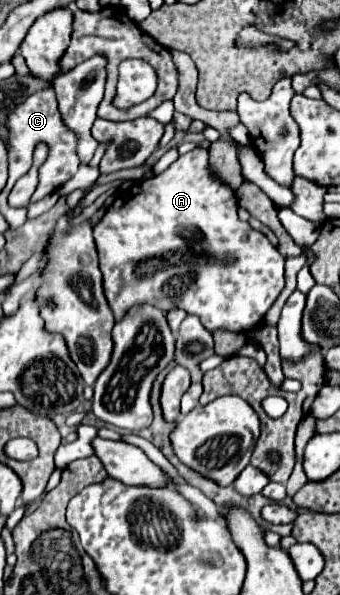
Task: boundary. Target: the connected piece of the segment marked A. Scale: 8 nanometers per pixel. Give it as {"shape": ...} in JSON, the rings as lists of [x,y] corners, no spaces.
{"shape":[[[194,149],[186,155],[180,155],[176,163],[172,163],[166,171],[162,171],[160,175],[148,177],[142,183],[132,185],[130,189],[122,191],[114,203],[108,207],[106,215],[100,219],[100,223],[94,227],[94,241],[96,241],[96,249],[98,249],[98,259],[100,259],[100,271],[104,275],[104,293],[106,299],[114,311],[116,321],[122,319],[122,315],[138,303],[150,303],[162,311],[170,311],[170,309],[184,309],[186,313],[198,315],[202,325],[214,333],[218,329],[226,329],[226,331],[234,331],[234,333],[250,333],[254,329],[258,329],[258,325],[264,323],[264,315],[268,313],[268,309],[274,305],[274,301],[278,299],[280,291],[284,289],[284,257],[278,253],[278,249],[256,229],[252,229],[246,221],[238,219],[238,197],[236,191],[224,183],[224,179],[220,179],[212,169],[210,169],[210,161],[208,161],[208,149]]]}

